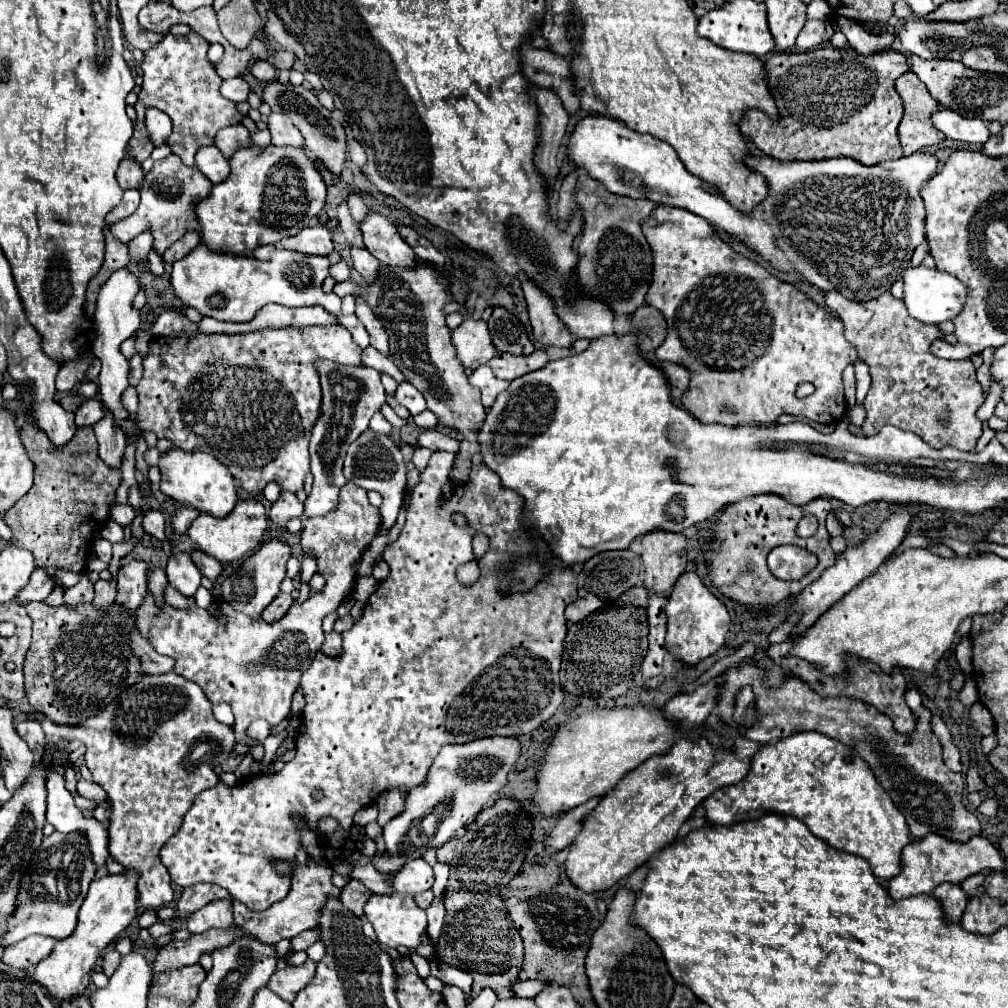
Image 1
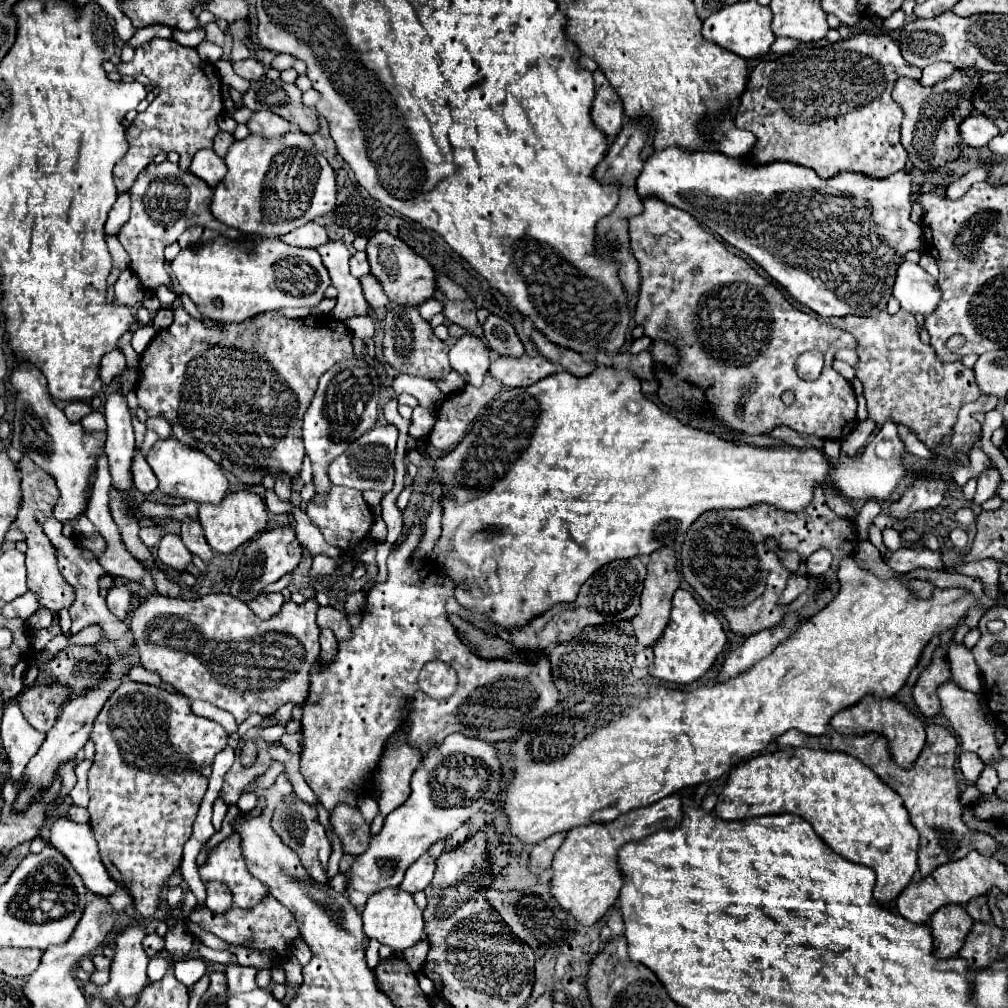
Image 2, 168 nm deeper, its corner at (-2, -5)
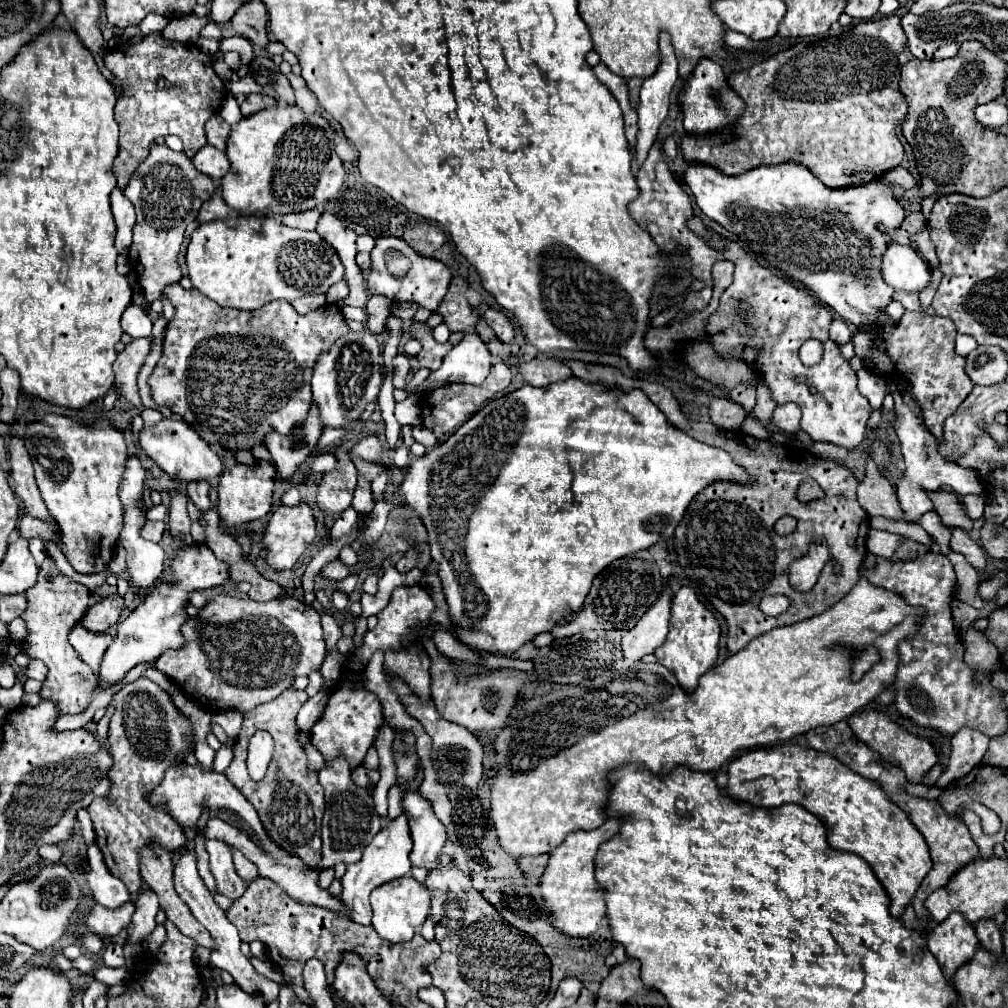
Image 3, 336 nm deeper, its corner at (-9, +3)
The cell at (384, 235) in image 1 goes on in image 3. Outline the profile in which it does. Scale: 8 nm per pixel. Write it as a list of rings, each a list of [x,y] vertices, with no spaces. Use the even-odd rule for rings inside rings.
[[[395,236],[379,238],[371,250],[371,270],[367,276],[369,294],[387,296],[391,302],[417,302],[429,312],[437,312],[443,296],[447,294],[451,282],[449,268],[433,258],[417,254],[405,240]]]

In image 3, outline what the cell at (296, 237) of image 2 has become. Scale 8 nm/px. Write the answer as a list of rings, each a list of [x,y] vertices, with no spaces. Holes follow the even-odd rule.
[[[305,210],[305,212],[293,212],[281,216],[281,222],[289,228],[299,230],[315,230],[315,224],[319,222],[319,210]]]

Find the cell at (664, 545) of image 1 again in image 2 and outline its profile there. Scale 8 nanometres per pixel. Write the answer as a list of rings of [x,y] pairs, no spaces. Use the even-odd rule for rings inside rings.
[[[660,548],[650,554],[648,562],[648,576],[644,580],[642,590],[642,602],[640,602],[640,614],[634,618],[634,634],[638,638],[640,646],[652,646],[656,638],[662,636],[672,610],[672,594],[680,586],[680,572],[676,570],[676,552],[672,548]]]

